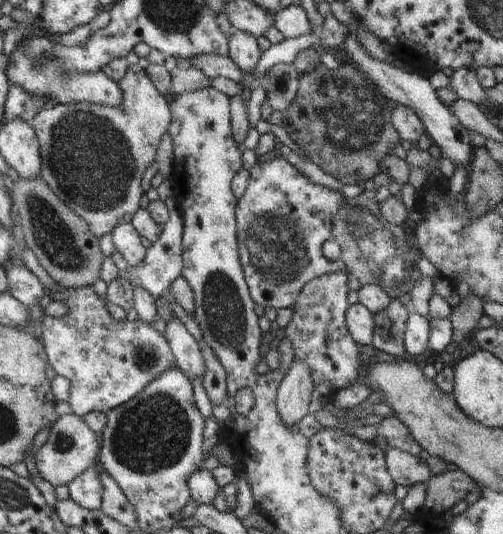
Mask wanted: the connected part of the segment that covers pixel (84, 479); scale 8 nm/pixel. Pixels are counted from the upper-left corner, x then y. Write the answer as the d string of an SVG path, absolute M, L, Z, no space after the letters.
M96 466L88 467L72 482L67 484L69 497L81 507L88 510L101 508L102 483L95 471Z

